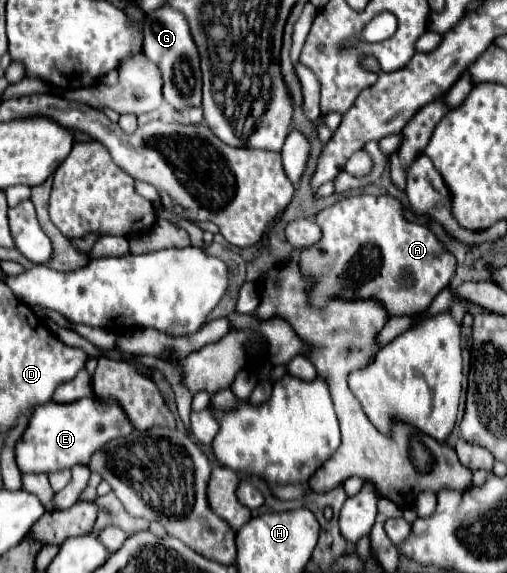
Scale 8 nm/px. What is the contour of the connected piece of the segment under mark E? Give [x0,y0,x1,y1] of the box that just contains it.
[17,398,133,472]

